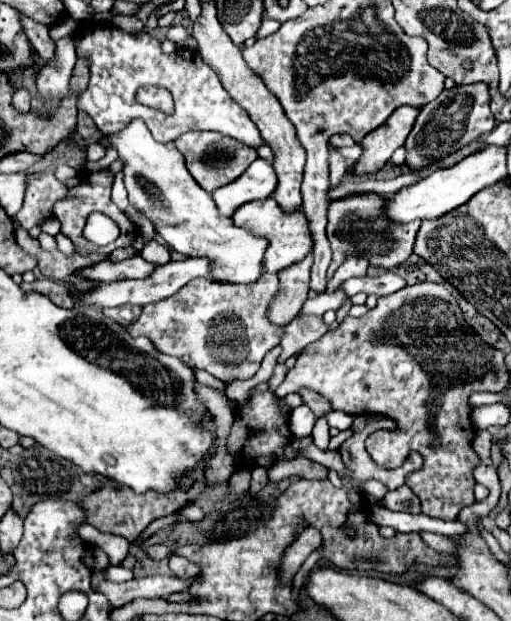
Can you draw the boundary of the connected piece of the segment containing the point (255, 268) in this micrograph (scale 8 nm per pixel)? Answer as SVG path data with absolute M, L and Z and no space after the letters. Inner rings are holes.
M133 120L123 132L101 140L105 148L113 146L119 158L125 162L125 188L129 202L137 206L157 228L157 234L179 254L191 258L207 258L211 274L219 282L255 284L263 274L263 258L269 246L265 236L253 234L233 224L231 218L221 216L211 194L205 192L185 168L183 154L173 144L161 144L153 140L143 120ZM149 186L157 188L157 194L149 194Z

